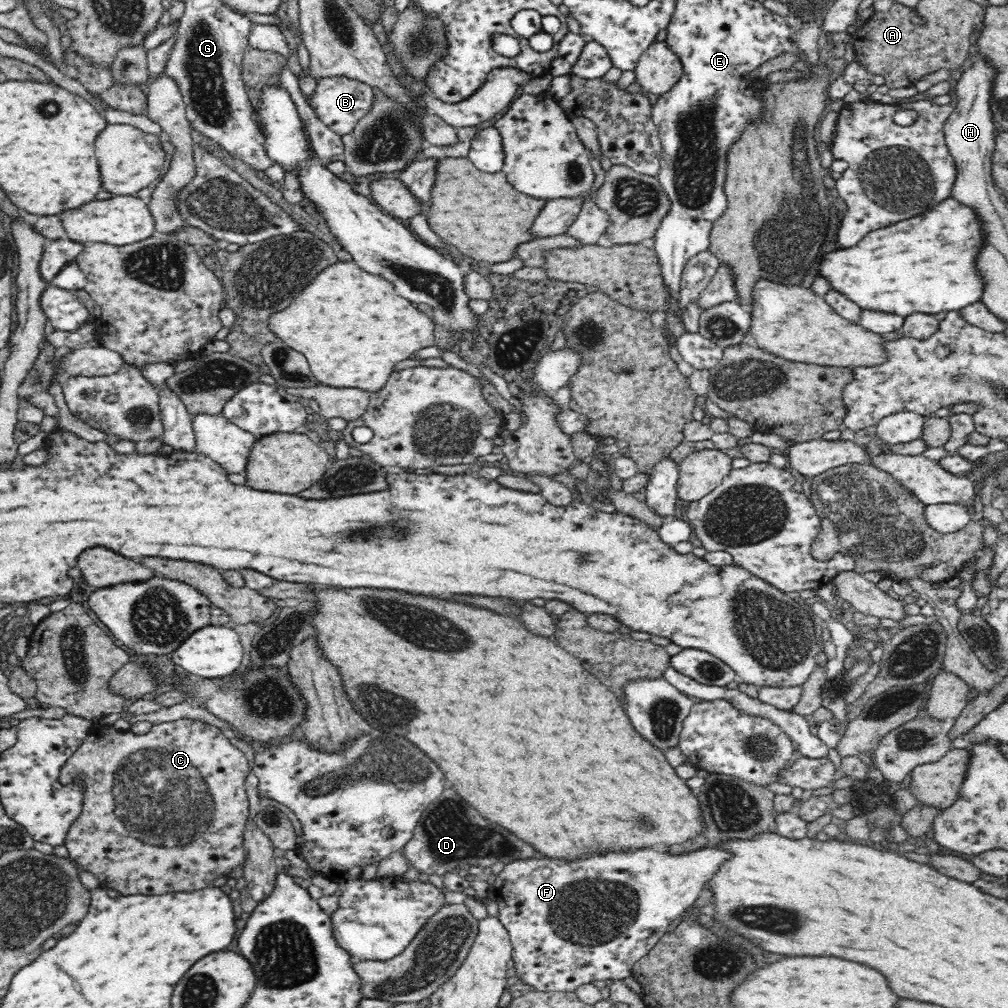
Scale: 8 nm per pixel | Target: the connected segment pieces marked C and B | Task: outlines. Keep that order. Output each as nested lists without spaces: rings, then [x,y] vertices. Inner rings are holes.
[[[182,718],[171,722],[152,725],[152,730],[146,734],[132,734],[130,731],[118,731],[112,725],[107,726],[100,722],[90,730],[88,737],[84,739],[83,746],[68,758],[64,767],[60,769],[59,782],[70,784],[74,778],[83,778],[84,785],[84,809],[72,828],[66,834],[65,847],[69,856],[80,867],[98,879],[99,887],[103,889],[117,890],[120,895],[129,894],[164,894],[174,891],[191,891],[212,886],[212,880],[220,875],[227,876],[236,866],[243,866],[245,850],[243,847],[244,832],[248,816],[250,816],[250,800],[244,789],[245,779],[251,774],[251,767],[246,756],[232,746],[230,739],[226,738],[219,727],[210,725],[200,720]]]
[[[336,75],[318,77],[314,92],[310,96],[304,95],[303,97],[318,120],[342,137],[350,134],[356,128],[356,124],[360,122],[360,118],[364,118],[372,110],[375,94],[371,86],[359,80]]]

